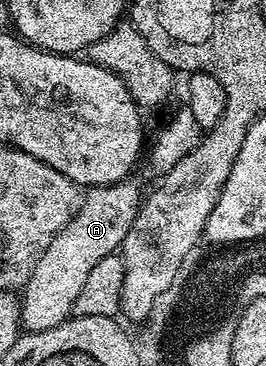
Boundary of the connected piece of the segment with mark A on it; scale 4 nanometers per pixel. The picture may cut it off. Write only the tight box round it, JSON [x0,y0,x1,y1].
[19,180,142,332]

